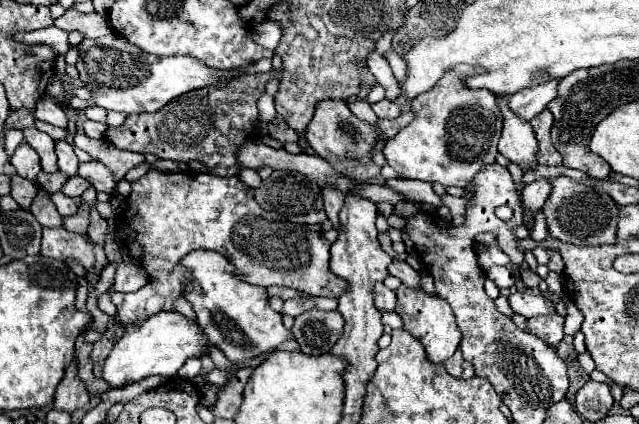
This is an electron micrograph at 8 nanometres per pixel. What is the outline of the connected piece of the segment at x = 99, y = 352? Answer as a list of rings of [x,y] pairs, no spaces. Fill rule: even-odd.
[[[103,337],[101,341],[97,341],[95,345],[93,345],[93,351],[91,351],[91,359],[93,359],[93,375],[95,377],[101,377],[101,371],[103,371],[103,361],[107,359],[107,353],[111,353],[111,349],[113,349],[113,343],[107,339],[107,337]]]

